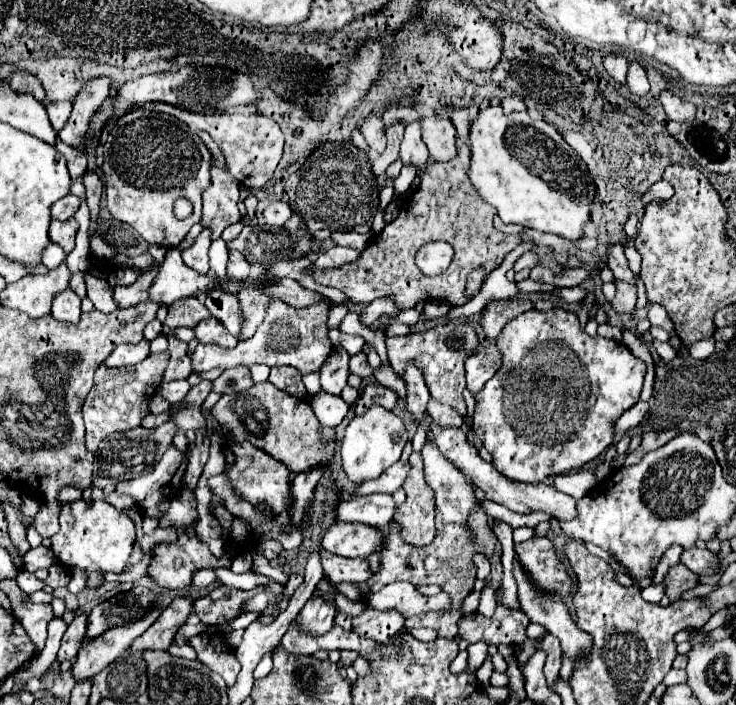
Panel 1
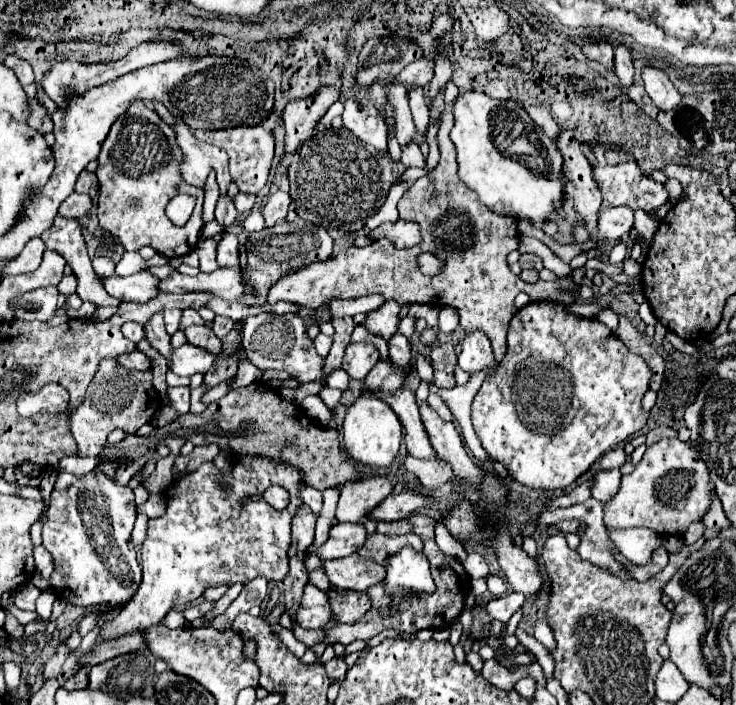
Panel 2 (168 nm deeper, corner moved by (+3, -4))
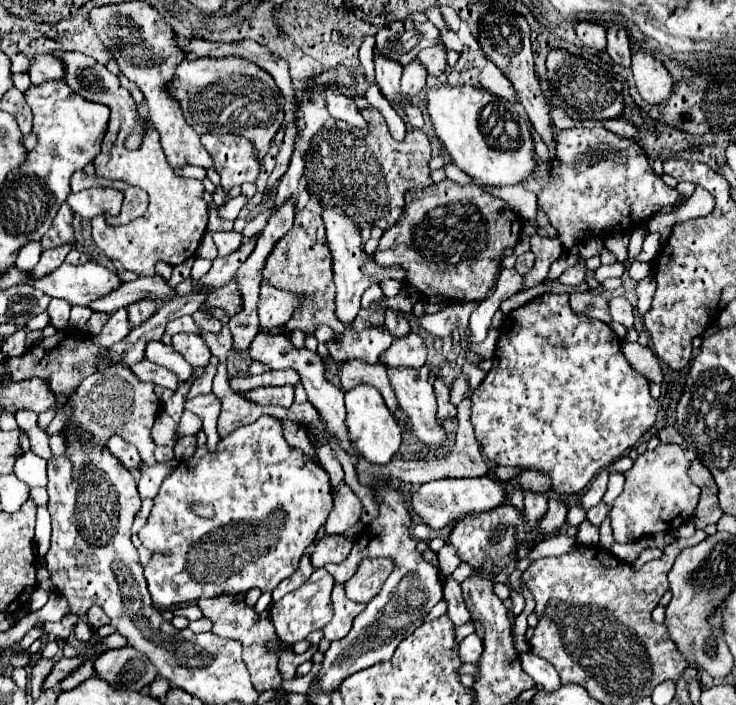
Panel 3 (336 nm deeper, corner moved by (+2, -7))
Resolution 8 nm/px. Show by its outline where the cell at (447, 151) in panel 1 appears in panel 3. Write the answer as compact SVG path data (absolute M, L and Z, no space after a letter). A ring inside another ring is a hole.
M413 61L409 65L403 67L403 77L401 77L401 91L407 97L415 97L419 95L419 91L425 87L425 79L427 79L427 71L419 61Z

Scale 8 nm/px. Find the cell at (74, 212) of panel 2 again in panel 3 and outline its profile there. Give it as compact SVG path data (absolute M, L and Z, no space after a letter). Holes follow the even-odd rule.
M87 189L67 197L67 205L73 213L79 213L83 219L93 219L95 215L111 213L117 215L123 201L123 193L115 189Z

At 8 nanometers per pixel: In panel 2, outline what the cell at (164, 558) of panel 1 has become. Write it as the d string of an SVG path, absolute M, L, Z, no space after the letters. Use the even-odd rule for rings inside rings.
M240 454L234 456L228 474L212 462L204 462L192 474L184 474L170 484L166 490L166 514L148 520L146 540L142 544L142 584L134 600L104 624L100 640L154 626L162 622L168 610L198 600L210 586L246 584L256 576L272 584L282 582L288 574L292 518L304 504L300 498L302 484L302 470L288 462ZM272 484L284 486L292 496L290 504L280 512L260 498Z

